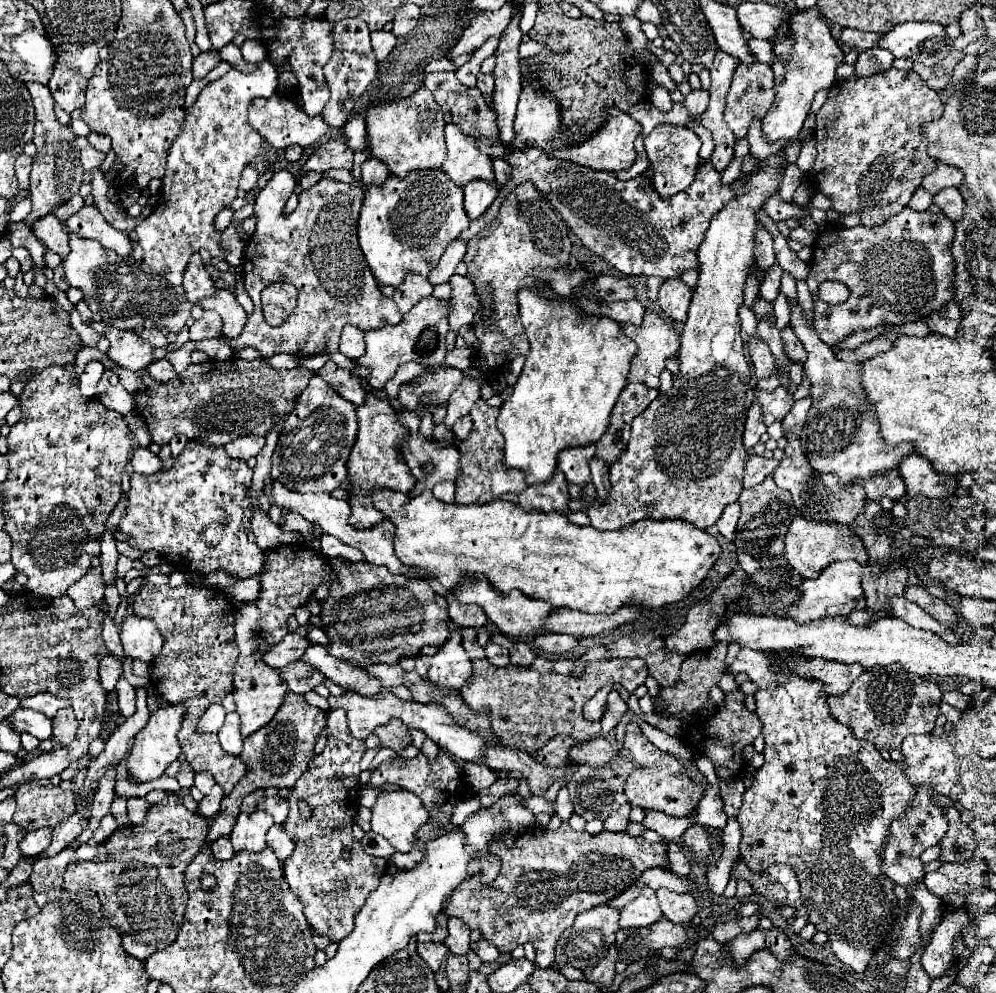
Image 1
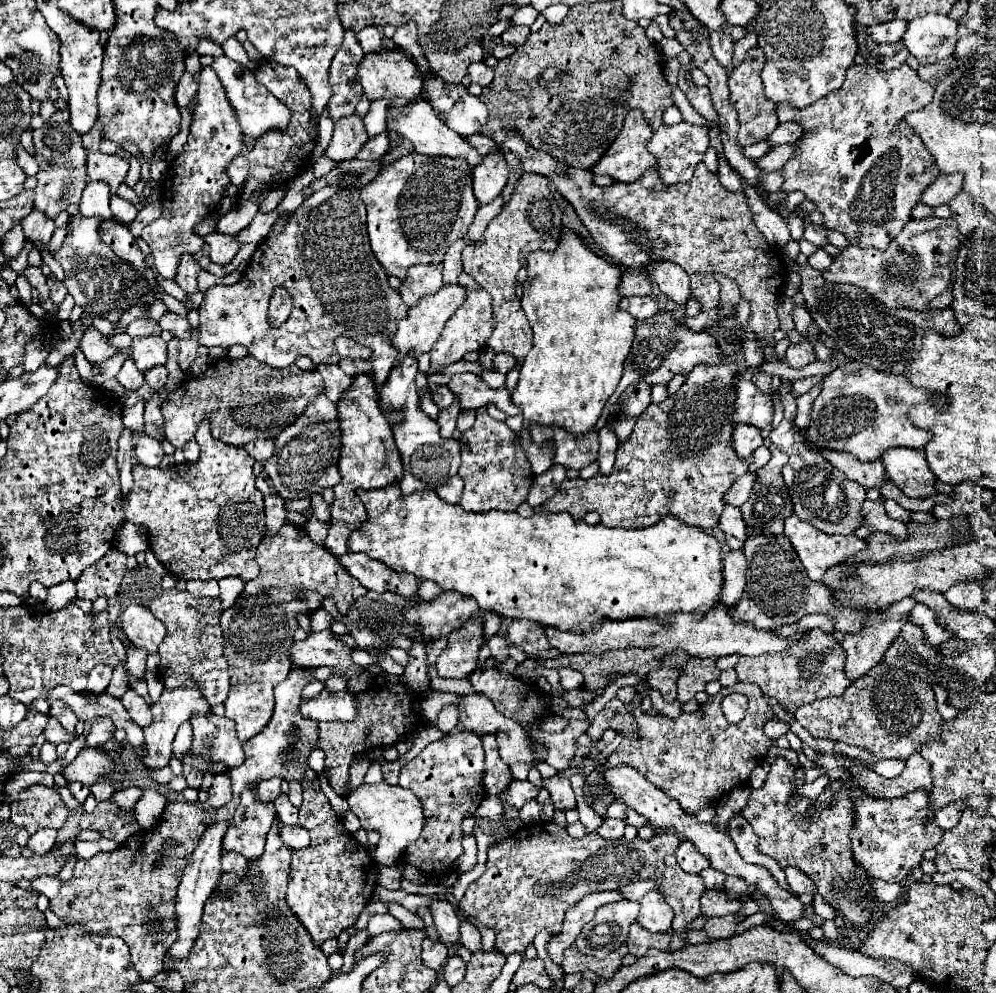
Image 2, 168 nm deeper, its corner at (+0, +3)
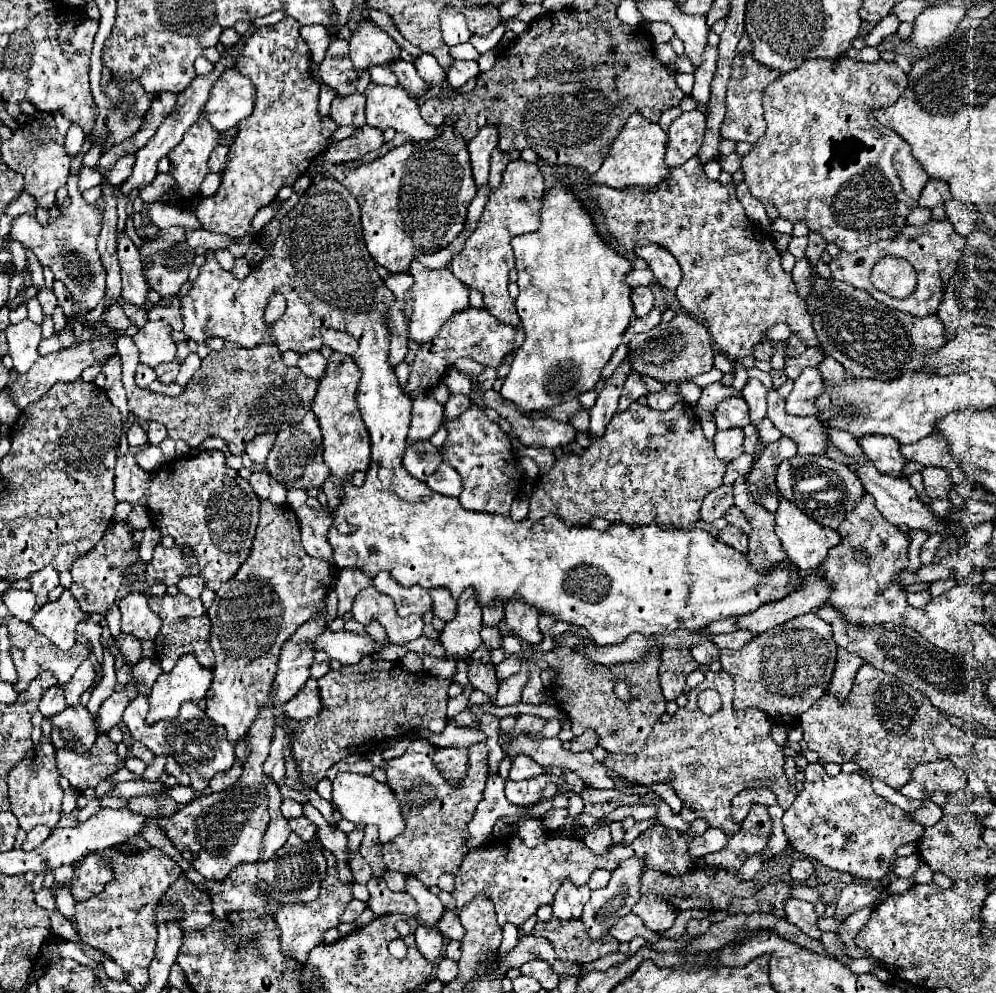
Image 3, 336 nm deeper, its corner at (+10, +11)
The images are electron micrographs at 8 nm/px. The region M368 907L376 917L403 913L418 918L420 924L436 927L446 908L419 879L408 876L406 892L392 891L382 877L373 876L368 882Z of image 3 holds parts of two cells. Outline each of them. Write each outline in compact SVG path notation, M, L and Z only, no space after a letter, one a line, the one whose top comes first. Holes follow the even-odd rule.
M373 876L368 882L368 891L368 907L376 917L403 913L408 917L417 918L417 904L413 896L406 892L392 891L382 877Z
M408 876L406 893L412 895L417 904L417 918L420 924L436 927L438 920L441 920L446 911L438 896L434 895L423 882L412 876Z

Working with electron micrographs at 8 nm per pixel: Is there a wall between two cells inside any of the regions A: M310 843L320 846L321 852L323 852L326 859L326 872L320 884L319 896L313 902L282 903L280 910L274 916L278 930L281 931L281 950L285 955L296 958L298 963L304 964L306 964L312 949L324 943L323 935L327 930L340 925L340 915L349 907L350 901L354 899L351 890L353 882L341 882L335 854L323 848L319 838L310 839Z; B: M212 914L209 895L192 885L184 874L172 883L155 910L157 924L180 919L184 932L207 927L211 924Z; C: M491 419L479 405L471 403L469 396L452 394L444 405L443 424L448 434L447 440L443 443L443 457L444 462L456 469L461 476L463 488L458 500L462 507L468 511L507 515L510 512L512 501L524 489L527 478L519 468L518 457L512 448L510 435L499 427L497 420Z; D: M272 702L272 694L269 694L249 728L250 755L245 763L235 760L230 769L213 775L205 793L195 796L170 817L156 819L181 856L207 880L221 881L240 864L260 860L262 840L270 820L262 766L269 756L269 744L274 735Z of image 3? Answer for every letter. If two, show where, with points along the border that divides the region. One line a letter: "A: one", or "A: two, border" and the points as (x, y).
A: one
B: one
C: two, border (471, 403), (457, 418), (451, 420), (444, 419)
D: two, border (243, 764), (241, 774), (235, 782), (220, 791), (205, 792)

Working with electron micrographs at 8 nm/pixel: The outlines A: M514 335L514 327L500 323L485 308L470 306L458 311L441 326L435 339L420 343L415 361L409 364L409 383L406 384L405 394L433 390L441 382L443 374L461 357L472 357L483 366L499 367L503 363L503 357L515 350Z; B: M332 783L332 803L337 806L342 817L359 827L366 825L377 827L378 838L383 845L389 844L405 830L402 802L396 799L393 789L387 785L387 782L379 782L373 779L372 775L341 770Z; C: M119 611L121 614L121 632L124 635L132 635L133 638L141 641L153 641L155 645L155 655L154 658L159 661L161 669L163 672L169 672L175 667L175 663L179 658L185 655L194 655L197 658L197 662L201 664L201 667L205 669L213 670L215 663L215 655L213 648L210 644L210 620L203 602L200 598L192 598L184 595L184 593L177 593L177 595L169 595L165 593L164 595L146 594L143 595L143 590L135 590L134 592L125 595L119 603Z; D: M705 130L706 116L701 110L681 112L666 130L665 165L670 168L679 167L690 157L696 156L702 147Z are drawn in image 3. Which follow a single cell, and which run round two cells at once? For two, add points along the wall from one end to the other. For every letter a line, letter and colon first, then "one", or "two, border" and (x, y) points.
A: one
B: one
C: two, border (146, 595), (148, 606), (161, 621), (153, 641)
D: one

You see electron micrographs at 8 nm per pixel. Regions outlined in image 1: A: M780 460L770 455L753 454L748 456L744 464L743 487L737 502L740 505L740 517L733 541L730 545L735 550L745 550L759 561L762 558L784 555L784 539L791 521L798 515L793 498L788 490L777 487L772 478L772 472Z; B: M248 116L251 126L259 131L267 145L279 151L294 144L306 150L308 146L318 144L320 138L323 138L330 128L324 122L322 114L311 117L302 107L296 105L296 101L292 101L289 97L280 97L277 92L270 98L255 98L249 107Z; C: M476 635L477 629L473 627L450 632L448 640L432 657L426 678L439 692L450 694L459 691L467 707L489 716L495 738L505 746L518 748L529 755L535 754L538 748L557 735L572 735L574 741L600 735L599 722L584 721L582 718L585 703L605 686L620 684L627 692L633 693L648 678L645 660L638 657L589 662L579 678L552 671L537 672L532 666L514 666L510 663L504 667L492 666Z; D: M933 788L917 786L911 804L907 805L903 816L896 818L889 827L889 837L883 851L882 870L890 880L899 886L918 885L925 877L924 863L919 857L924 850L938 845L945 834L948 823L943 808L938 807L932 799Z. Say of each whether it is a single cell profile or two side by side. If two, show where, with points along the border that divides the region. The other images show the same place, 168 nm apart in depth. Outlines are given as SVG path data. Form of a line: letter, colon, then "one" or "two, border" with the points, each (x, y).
A: two, border (771, 475), (754, 486), (744, 489)
B: one
C: two, border (460, 631), (463, 649), (470, 659), (471, 672), (459, 690)
D: one

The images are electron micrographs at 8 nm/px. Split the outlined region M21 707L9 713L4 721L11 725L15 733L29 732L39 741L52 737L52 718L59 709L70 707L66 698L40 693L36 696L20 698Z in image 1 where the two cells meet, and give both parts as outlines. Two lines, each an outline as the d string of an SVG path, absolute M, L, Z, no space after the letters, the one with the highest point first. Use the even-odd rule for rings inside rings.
M40 693L36 696L20 698L20 701L21 707L39 711L50 719L55 717L59 709L70 707L70 701L68 701L68 699L55 697L48 693Z
M17 708L9 713L4 721L11 725L15 733L29 732L39 741L52 737L52 719L33 709Z

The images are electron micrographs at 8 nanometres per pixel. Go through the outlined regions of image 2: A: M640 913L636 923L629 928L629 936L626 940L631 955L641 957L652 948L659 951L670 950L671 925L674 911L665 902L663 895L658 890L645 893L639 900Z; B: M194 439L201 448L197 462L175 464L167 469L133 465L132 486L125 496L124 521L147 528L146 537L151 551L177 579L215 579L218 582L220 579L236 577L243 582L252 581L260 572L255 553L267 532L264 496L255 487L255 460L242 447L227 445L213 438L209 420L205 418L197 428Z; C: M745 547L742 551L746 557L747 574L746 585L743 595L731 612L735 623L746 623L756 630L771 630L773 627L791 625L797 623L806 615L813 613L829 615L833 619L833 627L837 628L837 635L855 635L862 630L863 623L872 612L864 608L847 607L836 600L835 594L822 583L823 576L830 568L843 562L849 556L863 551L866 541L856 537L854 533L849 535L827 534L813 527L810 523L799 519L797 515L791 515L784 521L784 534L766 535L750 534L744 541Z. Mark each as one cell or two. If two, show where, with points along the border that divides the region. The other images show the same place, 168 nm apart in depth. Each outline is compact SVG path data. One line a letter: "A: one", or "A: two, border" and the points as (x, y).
A: two, border (636, 922), (652, 932), (664, 933), (668, 931), (670, 933)
B: one
C: two, border (785, 534), (806, 574), (811, 579), (821, 582)

